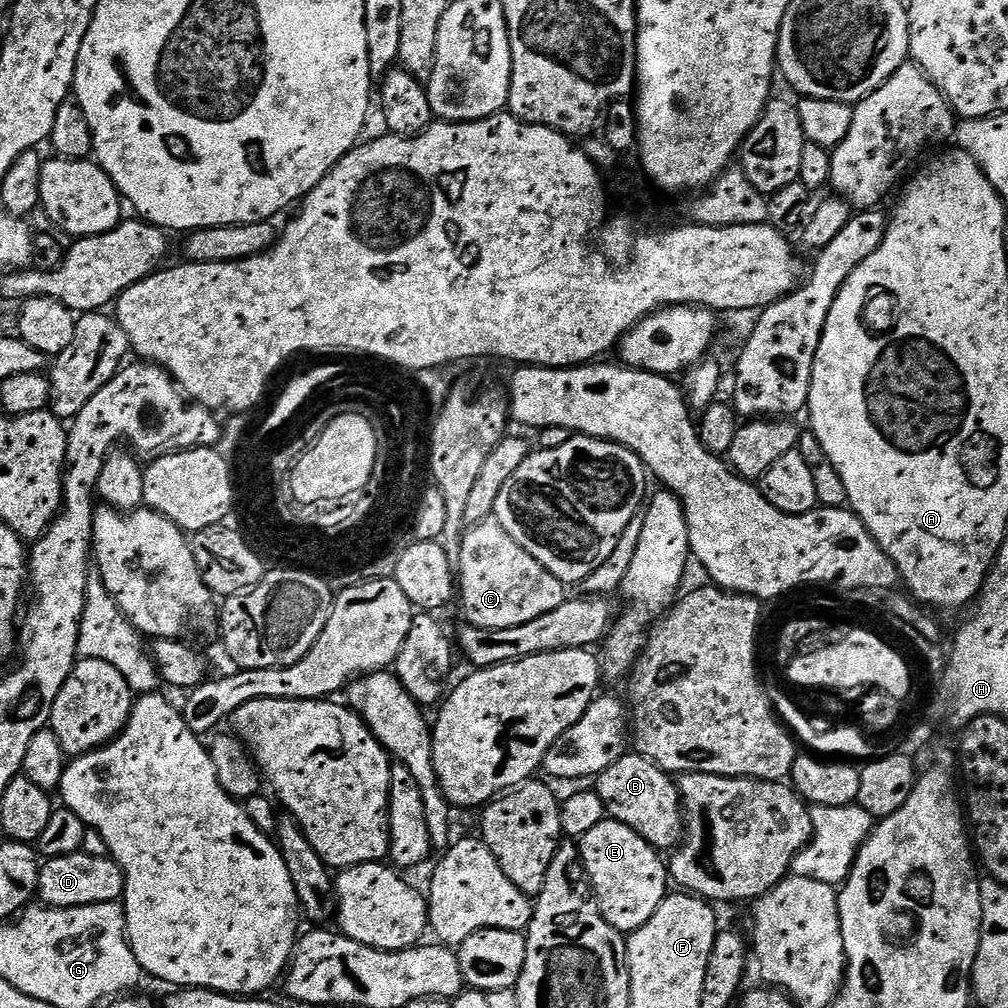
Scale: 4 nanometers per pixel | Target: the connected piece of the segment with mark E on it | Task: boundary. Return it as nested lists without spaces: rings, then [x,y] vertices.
[[[605,818],[594,826],[585,836],[579,838],[578,843],[580,861],[584,863],[588,881],[592,883],[592,891],[596,901],[600,903],[600,915],[606,923],[625,934],[637,932],[642,926],[646,926],[646,922],[654,918],[658,906],[670,892],[670,873],[666,867],[665,857],[660,857],[663,855],[650,842],[646,842],[642,834],[611,818]]]

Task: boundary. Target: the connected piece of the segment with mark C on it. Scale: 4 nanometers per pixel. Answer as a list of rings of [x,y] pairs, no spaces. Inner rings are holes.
[[[495,518],[473,524],[465,531],[458,561],[458,600],[464,603],[468,624],[479,628],[509,628],[534,622],[534,618],[542,618],[542,614],[550,614],[550,610],[558,610],[564,604],[564,591],[564,581],[526,554]]]

